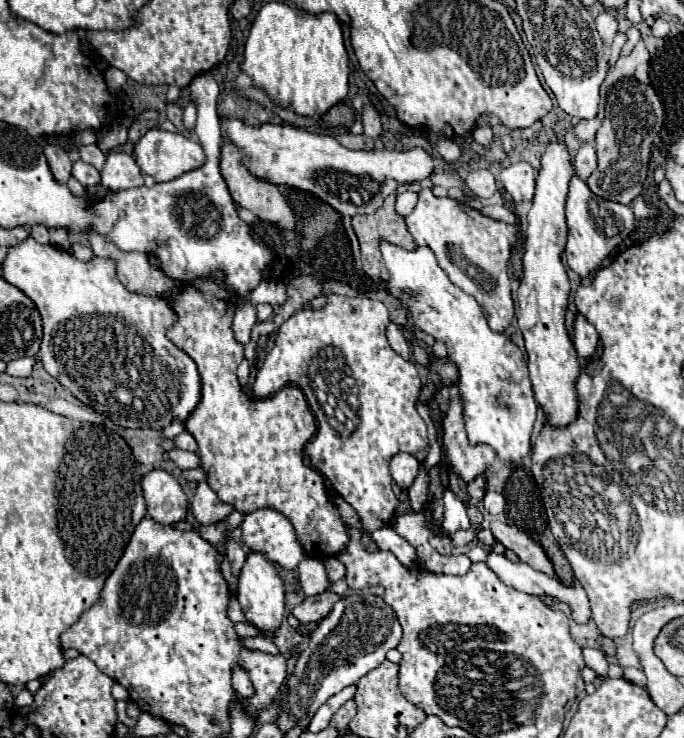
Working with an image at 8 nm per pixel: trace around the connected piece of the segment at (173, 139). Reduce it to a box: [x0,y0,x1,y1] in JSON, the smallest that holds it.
[134,129,204,183]

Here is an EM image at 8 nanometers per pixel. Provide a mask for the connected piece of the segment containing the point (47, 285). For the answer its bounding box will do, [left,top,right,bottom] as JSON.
[2,237,200,429]

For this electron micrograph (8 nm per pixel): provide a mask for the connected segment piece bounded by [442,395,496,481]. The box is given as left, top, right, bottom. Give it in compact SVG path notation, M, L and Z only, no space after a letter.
M460 395L450 397L448 403L448 413L444 419L444 435L442 435L442 447L444 455L450 461L452 469L464 479L474 479L476 475L482 475L492 461L496 459L496 453L490 445L478 443L472 445L466 437L466 427L464 427L464 405Z

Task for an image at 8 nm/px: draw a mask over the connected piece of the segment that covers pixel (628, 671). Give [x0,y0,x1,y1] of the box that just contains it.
[623,667,647,687]

